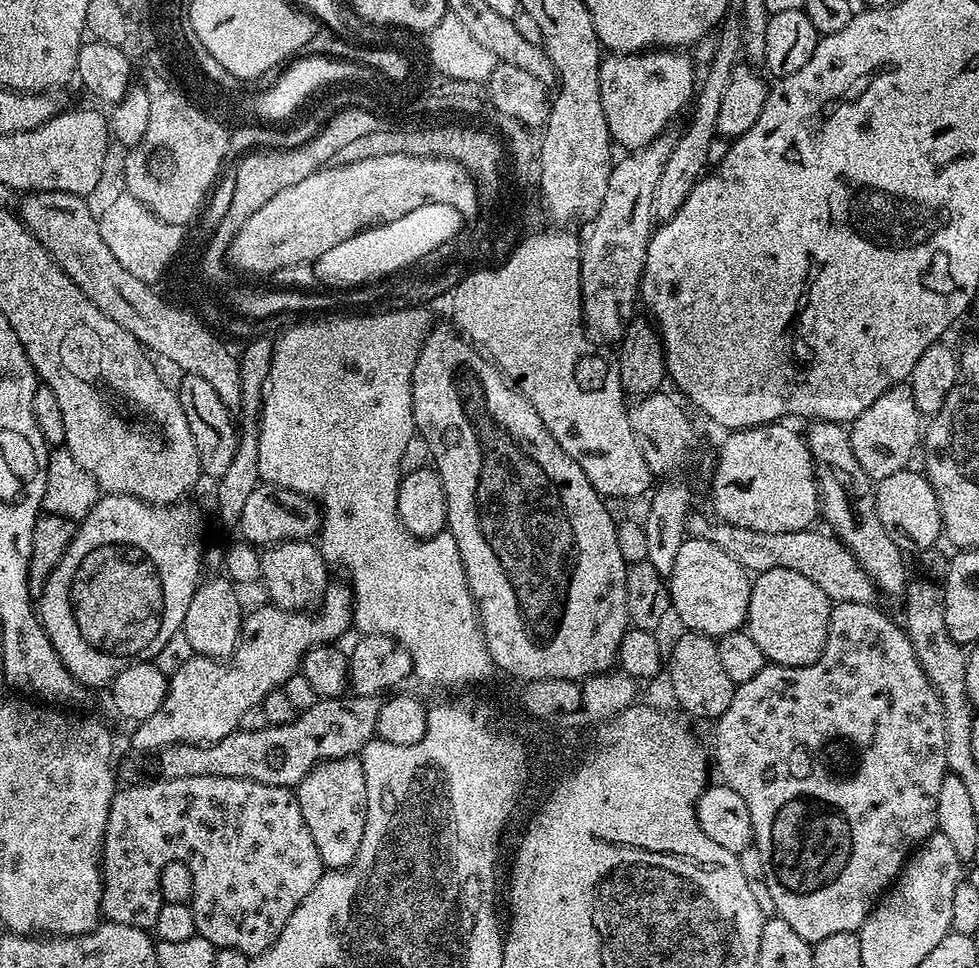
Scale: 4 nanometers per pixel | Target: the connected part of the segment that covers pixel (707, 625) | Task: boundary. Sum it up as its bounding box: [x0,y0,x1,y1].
[666,539,752,638]

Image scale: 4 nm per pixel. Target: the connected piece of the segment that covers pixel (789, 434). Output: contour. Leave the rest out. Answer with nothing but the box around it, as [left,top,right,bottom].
[712,422,820,532]

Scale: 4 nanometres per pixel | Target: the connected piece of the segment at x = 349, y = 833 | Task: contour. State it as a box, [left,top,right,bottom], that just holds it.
[296,756,366,869]

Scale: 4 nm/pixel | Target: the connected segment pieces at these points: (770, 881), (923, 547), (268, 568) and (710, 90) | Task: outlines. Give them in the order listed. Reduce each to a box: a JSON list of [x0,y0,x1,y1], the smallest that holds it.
[[714,603,949,945],[874,470,944,554],[260,539,330,612],[652,22,742,221]]

